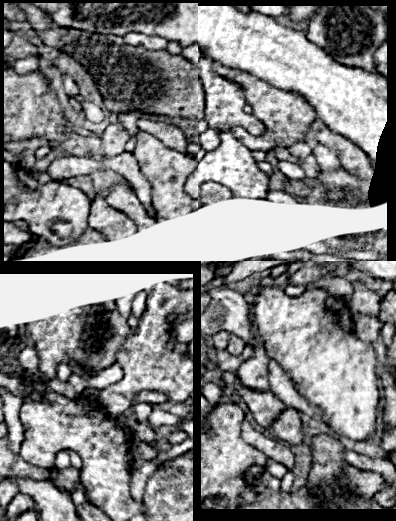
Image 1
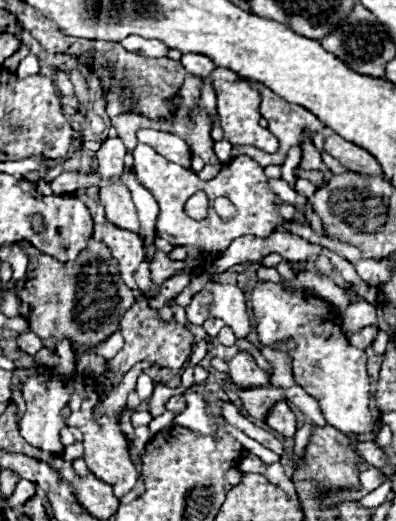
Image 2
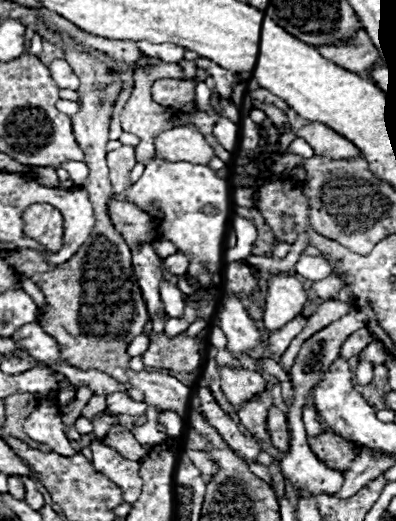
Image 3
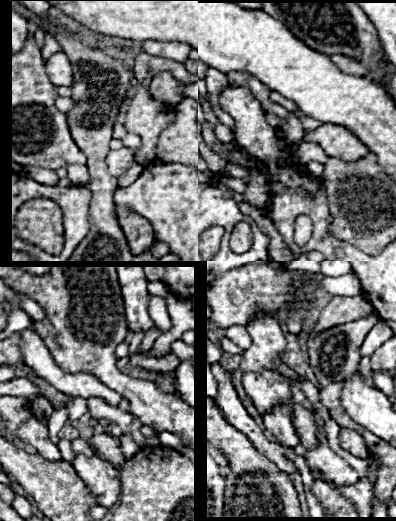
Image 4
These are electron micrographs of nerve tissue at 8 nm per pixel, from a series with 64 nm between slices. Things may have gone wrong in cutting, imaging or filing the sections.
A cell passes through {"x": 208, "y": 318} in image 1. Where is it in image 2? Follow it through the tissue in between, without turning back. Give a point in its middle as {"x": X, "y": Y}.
{"x": 220, "y": 300}

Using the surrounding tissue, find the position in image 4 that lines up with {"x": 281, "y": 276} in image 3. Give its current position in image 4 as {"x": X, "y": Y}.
{"x": 303, "y": 273}

